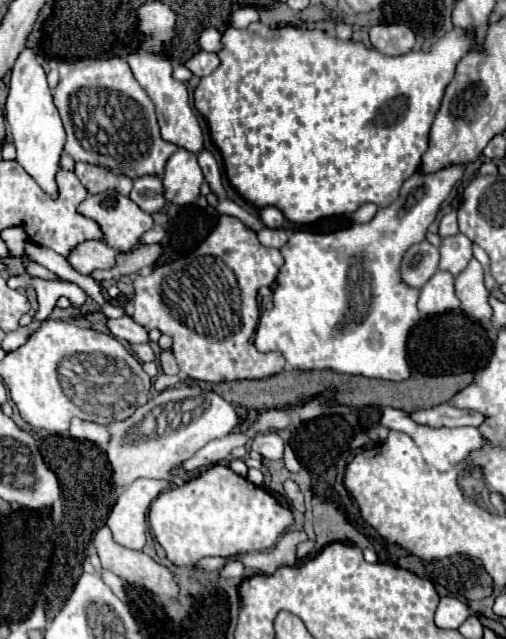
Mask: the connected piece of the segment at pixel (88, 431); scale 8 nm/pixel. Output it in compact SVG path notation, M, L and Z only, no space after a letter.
M75 418L71 422L71 436L79 438L79 440L89 440L89 442L101 446L101 448L105 448L111 440L107 426L101 426L101 424L95 424L95 422L85 422L85 420L79 420L79 418Z

